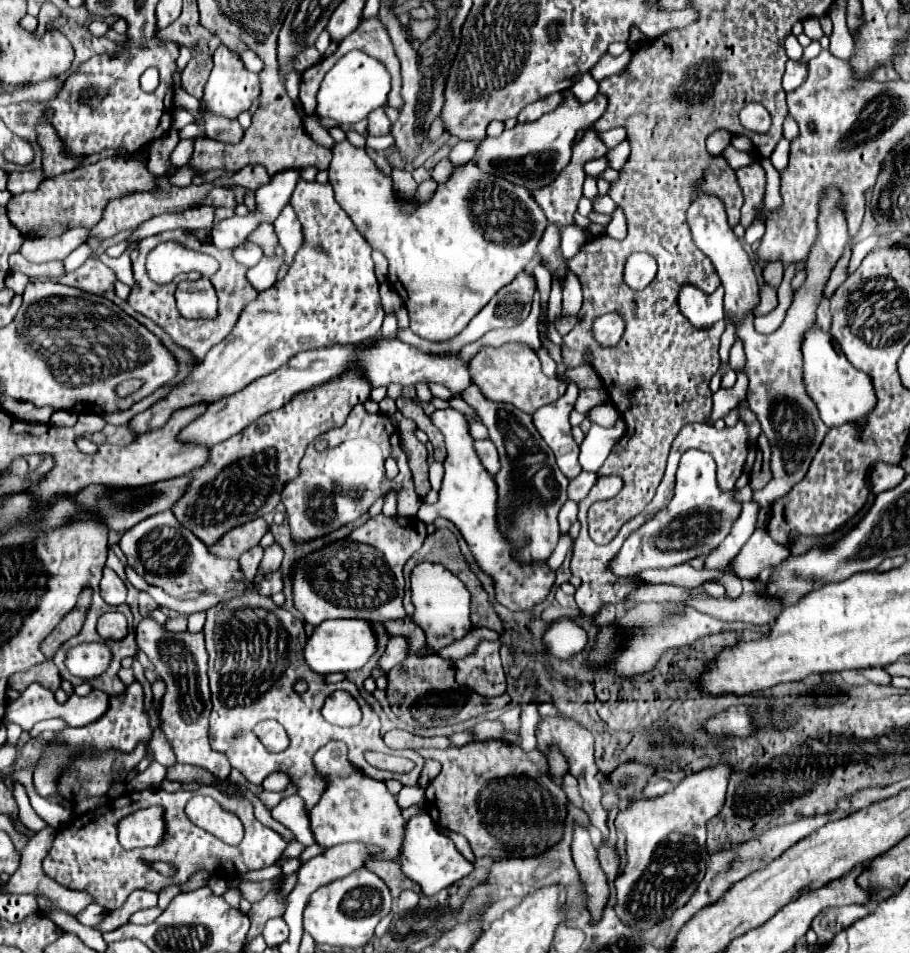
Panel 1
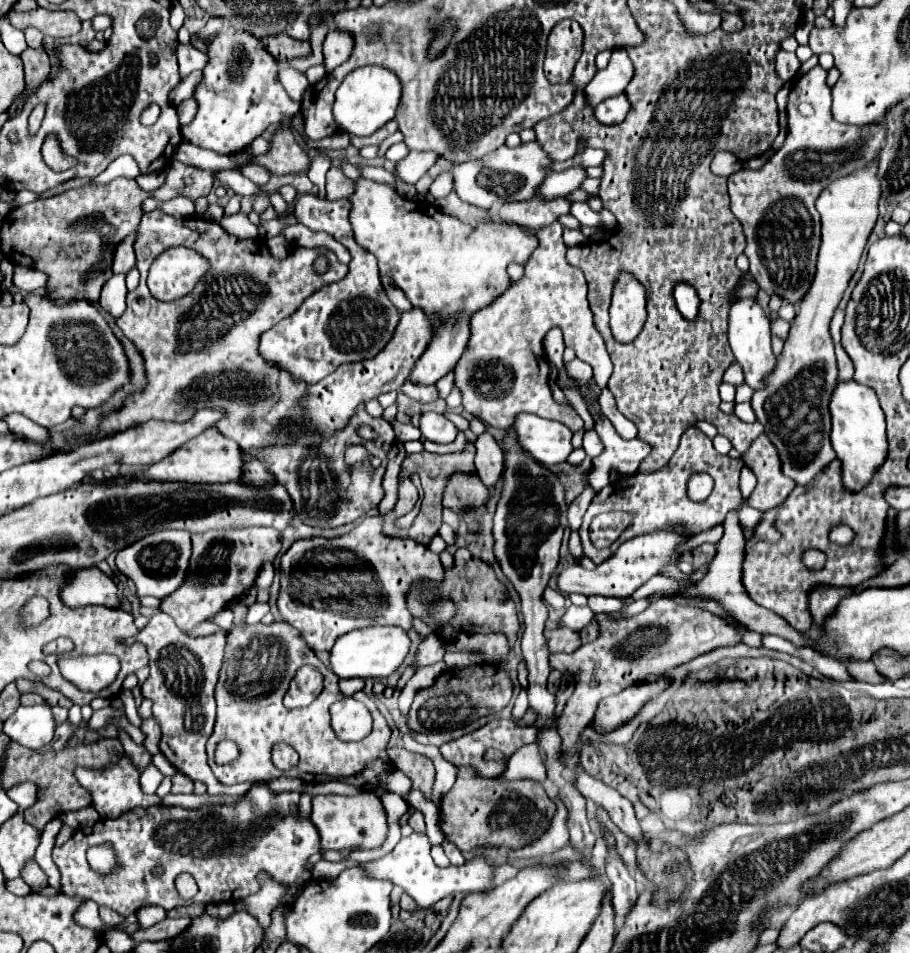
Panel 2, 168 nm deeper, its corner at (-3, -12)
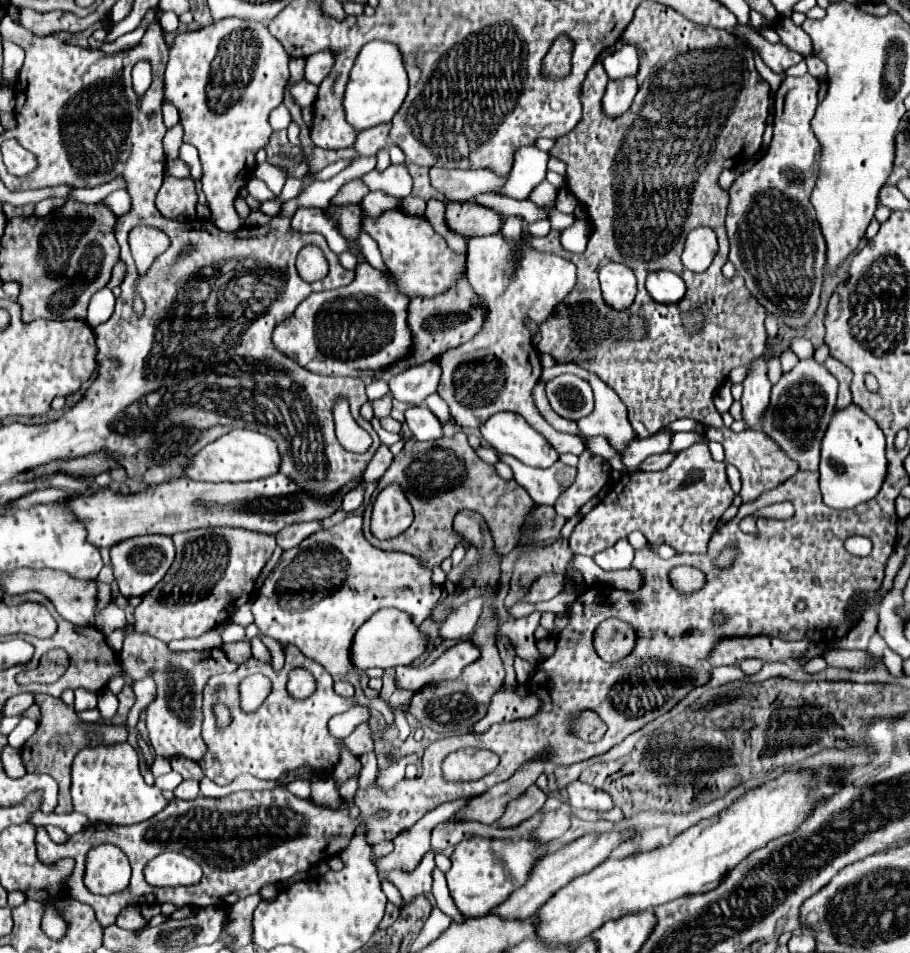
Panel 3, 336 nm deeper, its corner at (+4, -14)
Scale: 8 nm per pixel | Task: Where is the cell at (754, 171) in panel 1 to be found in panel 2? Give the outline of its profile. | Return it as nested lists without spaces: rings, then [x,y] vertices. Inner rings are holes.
[[[816,65],[804,77],[792,83],[788,95],[788,135],[784,145],[760,169],[754,171],[742,169],[728,177],[730,211],[744,227],[744,235],[746,235],[744,255],[750,261],[750,275],[768,295],[780,295],[782,299],[794,305],[804,299],[804,293],[810,289],[812,277],[816,273],[816,241],[820,235],[818,211],[814,207],[816,197],[832,181],[848,173],[854,173],[864,165],[868,165],[868,161],[876,159],[886,139],[884,125],[854,127],[854,125],[836,123],[830,115],[830,105],[832,105],[832,97],[830,97],[830,87],[826,85],[826,71],[820,65]]]

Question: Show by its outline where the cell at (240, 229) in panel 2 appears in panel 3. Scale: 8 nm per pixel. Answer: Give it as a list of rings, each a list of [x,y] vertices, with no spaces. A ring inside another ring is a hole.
[[[235,17],[215,21],[193,33],[181,33],[175,37],[171,47],[171,61],[165,69],[165,99],[179,109],[181,125],[185,129],[183,141],[191,143],[199,151],[203,165],[201,183],[211,209],[211,221],[221,231],[235,233],[245,227],[243,219],[233,207],[233,201],[239,195],[239,189],[253,175],[255,153],[267,145],[273,131],[269,125],[269,113],[283,101],[283,91],[289,81],[287,63],[289,55],[263,23]]]

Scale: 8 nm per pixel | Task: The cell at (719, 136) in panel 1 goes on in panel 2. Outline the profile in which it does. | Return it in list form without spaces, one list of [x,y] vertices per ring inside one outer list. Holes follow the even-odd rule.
[[[720,151],[716,153],[714,161],[712,161],[712,173],[720,175],[720,177],[730,177],[732,173],[740,171],[744,165],[738,161],[736,155],[728,153],[728,151]]]

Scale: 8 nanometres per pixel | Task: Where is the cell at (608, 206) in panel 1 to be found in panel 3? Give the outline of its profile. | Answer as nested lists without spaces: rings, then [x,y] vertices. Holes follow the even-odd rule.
[[[551,207],[549,213],[551,213],[549,221],[551,221],[551,227],[553,227],[555,231],[563,231],[563,229],[567,229],[567,227],[573,225],[573,219],[563,219],[563,213],[559,213],[555,207]]]

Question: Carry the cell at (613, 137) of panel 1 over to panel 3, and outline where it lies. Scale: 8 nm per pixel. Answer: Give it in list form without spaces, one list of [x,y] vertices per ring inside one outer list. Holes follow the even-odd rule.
[[[519,147],[519,151],[515,151],[515,161],[503,187],[503,195],[513,199],[527,199],[531,191],[545,179],[547,161],[549,155],[545,151],[539,151],[537,147]]]

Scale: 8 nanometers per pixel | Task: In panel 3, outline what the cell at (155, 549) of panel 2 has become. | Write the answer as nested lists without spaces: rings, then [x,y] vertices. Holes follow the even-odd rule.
[[[145,535],[141,539],[125,539],[125,543],[117,543],[111,547],[111,565],[113,575],[119,585],[119,591],[125,597],[141,597],[149,593],[169,571],[175,559],[173,539],[165,535]]]

